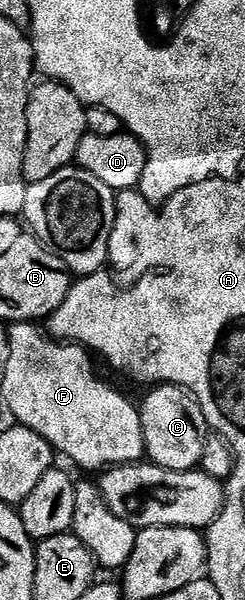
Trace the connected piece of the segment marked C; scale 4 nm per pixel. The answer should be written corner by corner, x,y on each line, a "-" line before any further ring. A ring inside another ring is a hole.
161,383
139,404
142,437
147,458
159,467
190,471
200,467
200,458
210,438
210,428
202,413
202,405
176,383

